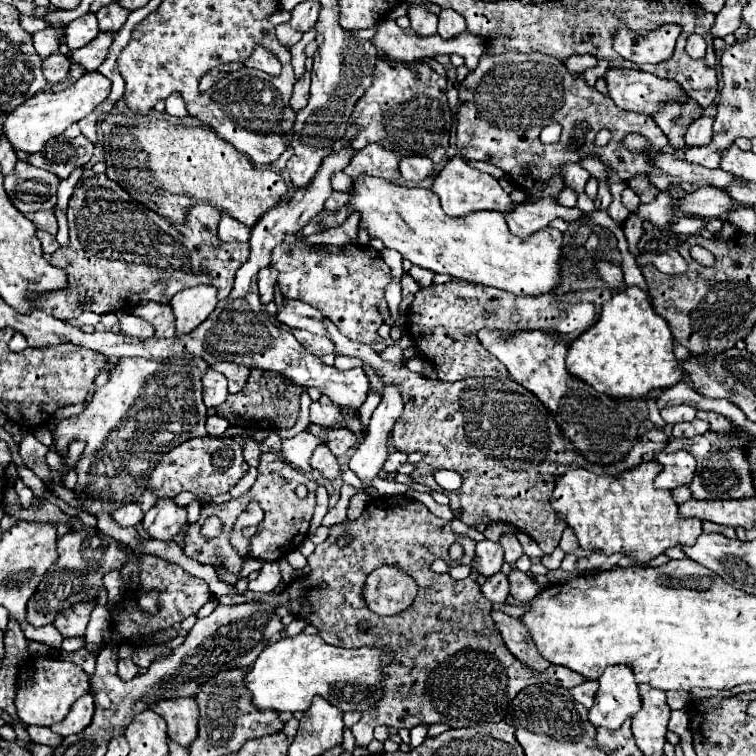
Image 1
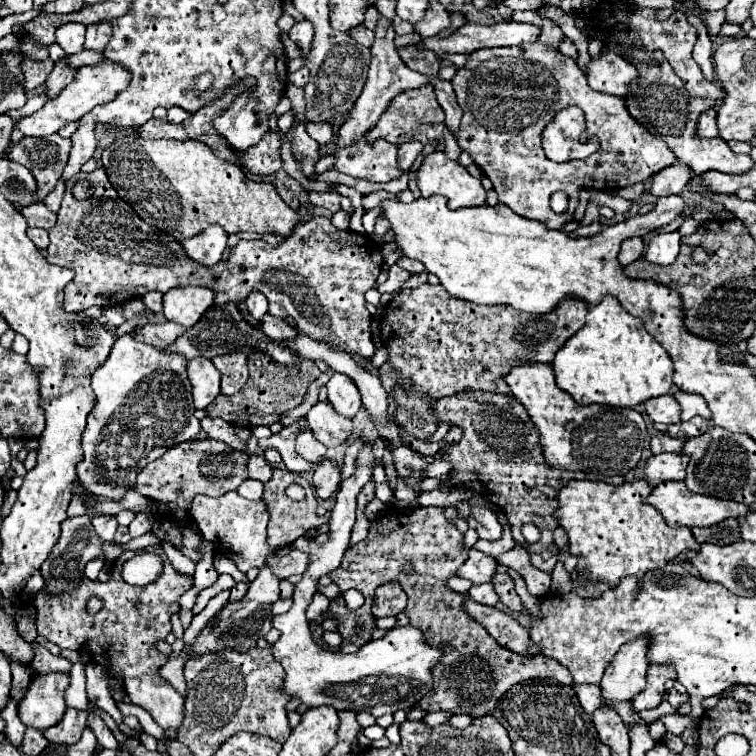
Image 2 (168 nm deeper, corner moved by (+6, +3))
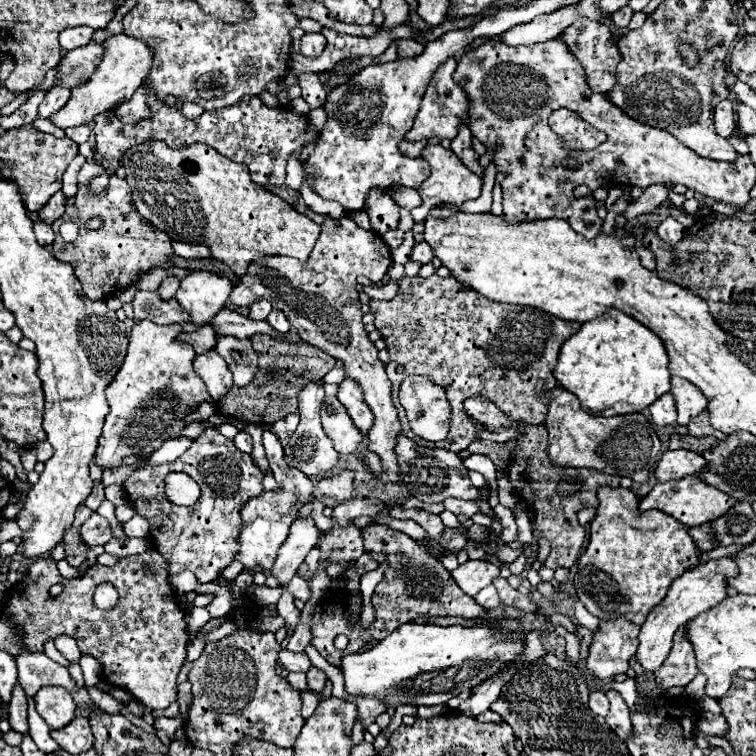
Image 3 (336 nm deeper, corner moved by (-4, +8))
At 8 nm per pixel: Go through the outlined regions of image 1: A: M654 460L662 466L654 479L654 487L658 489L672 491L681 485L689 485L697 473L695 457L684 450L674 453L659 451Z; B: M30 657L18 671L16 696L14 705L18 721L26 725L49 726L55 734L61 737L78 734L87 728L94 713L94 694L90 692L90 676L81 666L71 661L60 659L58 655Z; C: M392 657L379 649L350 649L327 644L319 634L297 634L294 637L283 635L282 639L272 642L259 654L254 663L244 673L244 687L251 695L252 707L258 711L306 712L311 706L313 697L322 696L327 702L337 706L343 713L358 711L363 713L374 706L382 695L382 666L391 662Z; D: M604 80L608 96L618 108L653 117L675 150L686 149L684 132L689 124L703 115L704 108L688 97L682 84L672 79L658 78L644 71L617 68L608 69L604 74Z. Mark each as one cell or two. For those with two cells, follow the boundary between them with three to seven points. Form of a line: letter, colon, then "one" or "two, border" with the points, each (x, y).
A: one
B: two, border (89, 692), (81, 695), (70, 706), (66, 714), (50, 727)
C: one
D: two, border (688, 97), (684, 105), (672, 102), (666, 104), (656, 114), (651, 116)

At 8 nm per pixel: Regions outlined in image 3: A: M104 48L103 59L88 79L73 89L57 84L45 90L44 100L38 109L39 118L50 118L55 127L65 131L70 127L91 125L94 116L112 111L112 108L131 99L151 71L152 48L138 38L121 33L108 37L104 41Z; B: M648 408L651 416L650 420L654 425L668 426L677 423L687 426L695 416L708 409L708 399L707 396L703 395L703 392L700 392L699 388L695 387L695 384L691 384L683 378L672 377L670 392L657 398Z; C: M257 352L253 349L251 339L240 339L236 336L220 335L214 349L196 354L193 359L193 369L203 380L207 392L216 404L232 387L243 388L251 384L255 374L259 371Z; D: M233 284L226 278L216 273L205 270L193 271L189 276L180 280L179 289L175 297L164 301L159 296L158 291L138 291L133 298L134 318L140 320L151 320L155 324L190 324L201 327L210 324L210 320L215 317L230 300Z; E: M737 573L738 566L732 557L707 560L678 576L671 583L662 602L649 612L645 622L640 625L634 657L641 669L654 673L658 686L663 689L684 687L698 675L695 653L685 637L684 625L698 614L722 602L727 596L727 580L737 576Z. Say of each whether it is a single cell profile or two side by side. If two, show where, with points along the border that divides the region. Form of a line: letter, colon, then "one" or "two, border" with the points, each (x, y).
A: two, border (72, 89), (68, 100), (49, 117)
B: two, border (670, 392), (675, 403), (677, 422)
C: two, border (214, 348), (226, 363), (234, 386)
D: two, border (174, 298), (188, 315), (190, 322)
E: two, border (683, 627), (681, 626), (675, 632), (666, 657), (653, 672)

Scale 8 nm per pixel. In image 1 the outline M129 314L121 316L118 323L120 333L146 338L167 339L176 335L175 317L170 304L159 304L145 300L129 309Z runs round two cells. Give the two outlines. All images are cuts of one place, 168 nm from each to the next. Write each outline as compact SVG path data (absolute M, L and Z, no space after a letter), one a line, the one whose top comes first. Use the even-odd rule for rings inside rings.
M145 300L130 308L129 312L146 320L154 329L155 338L167 339L176 335L175 317L170 304Z
M131 313L121 316L118 323L121 327L120 333L124 335L134 336L139 340L154 337L154 329L149 323Z

